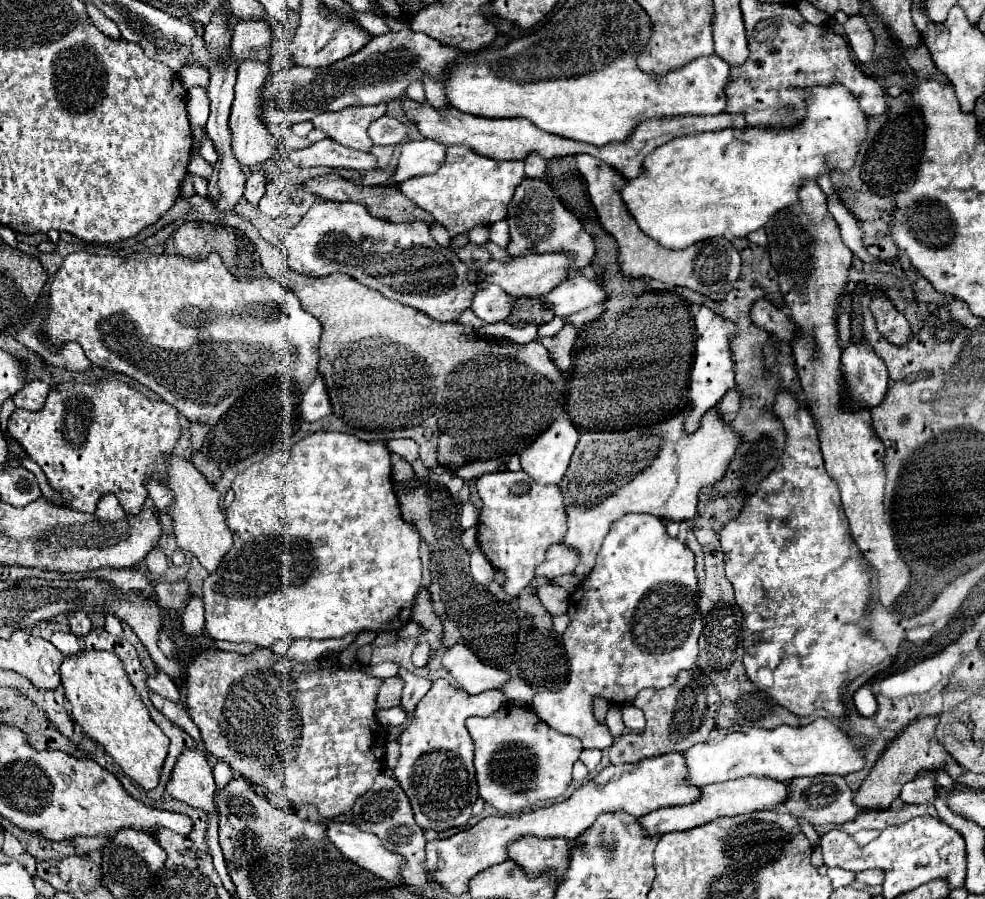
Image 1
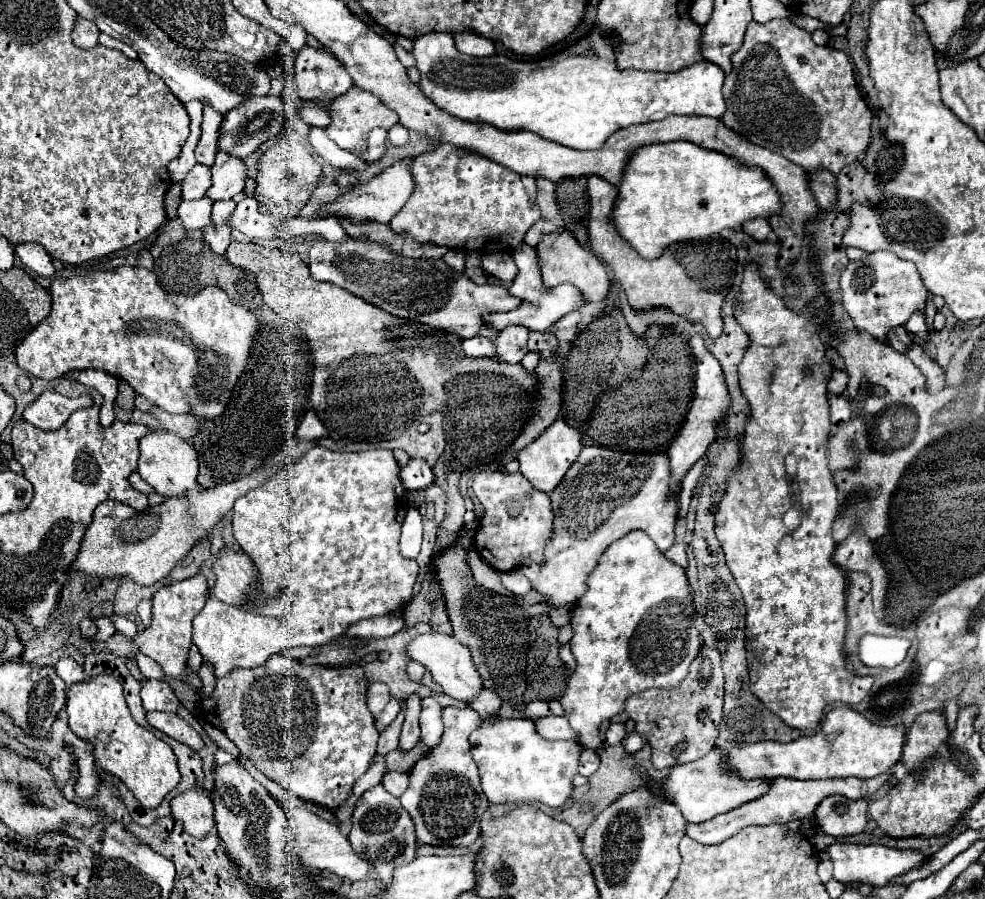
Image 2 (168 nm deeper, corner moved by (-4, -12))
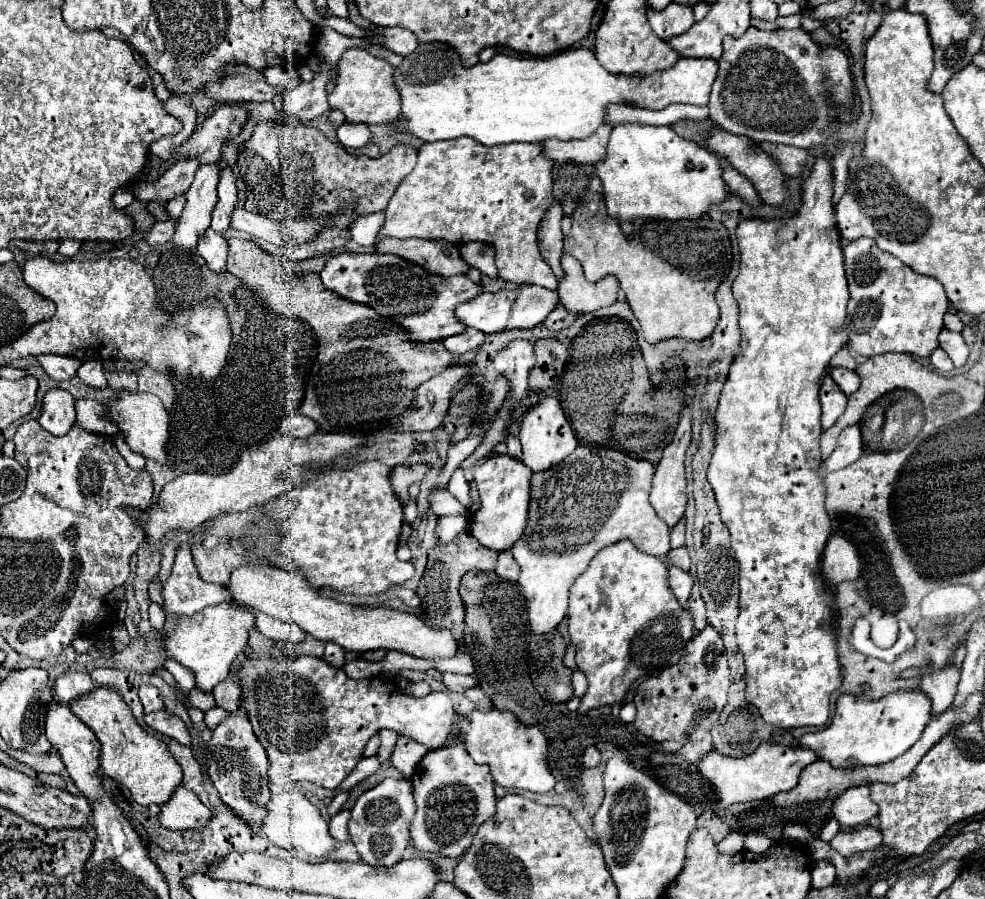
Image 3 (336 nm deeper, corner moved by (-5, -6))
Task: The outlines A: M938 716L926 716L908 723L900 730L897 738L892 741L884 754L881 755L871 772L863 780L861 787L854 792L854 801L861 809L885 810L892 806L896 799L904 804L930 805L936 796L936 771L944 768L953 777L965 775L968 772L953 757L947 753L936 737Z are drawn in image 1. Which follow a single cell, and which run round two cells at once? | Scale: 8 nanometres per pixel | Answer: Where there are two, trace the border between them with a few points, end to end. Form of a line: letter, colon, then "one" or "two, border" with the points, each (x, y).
A: two, border (935, 771), (931, 768), (924, 769), (913, 779), (907, 781), (900, 789), (900, 798)

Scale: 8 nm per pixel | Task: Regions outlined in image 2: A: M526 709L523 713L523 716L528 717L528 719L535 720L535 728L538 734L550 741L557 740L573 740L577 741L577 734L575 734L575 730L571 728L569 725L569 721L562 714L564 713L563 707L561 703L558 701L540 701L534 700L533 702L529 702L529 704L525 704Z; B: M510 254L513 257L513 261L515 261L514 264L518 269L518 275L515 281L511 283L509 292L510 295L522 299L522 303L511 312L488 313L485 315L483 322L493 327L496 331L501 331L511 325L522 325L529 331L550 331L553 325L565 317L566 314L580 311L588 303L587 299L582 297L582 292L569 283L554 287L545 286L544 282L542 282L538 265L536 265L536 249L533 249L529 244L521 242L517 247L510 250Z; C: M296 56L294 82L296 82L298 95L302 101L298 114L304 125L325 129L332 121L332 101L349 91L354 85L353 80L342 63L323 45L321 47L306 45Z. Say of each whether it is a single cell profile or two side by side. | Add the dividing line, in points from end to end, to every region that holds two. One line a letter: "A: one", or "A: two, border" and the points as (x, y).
A: two, border (562, 715), (553, 715), (551, 713), (535, 720)
B: one
C: two, border (302, 101), (308, 98), (330, 104)

